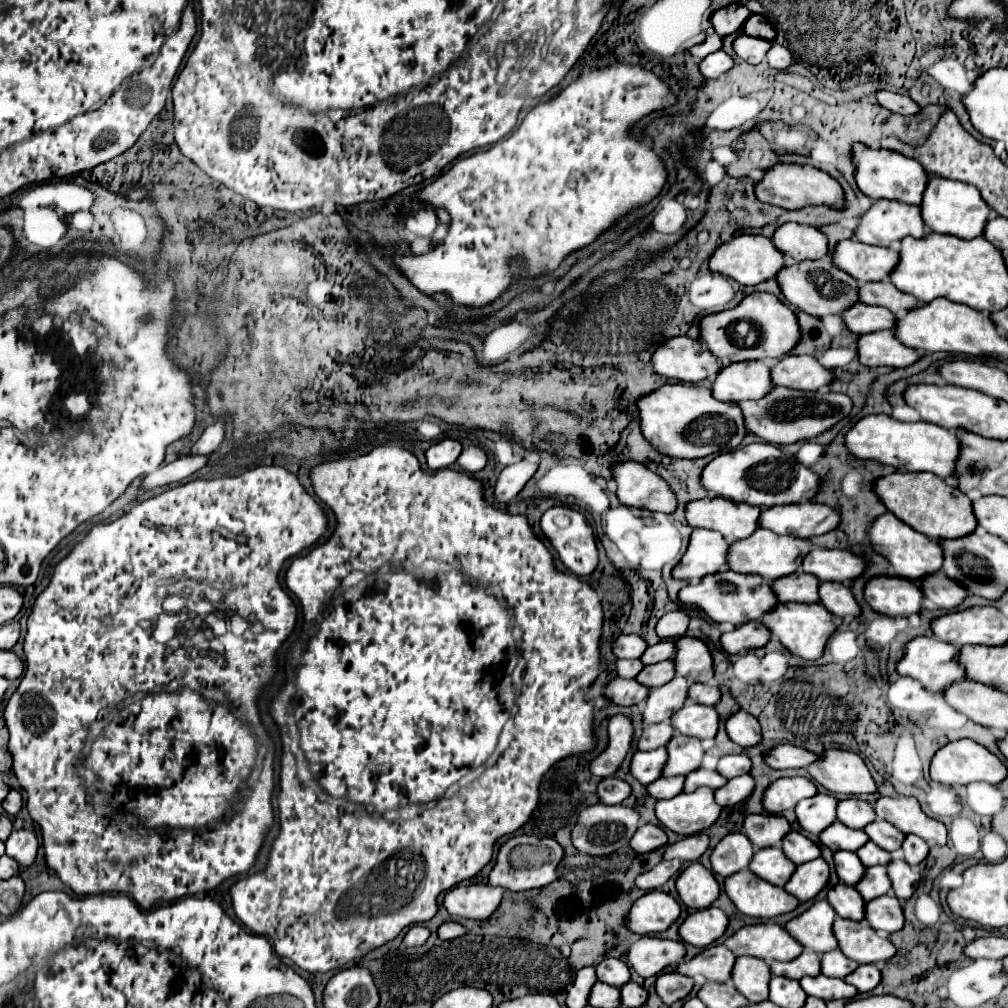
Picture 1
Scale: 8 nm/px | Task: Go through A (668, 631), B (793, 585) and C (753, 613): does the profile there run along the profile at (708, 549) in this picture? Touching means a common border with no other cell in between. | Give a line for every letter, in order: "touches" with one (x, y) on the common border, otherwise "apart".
A: apart
B: apart
C: touches (706, 575)

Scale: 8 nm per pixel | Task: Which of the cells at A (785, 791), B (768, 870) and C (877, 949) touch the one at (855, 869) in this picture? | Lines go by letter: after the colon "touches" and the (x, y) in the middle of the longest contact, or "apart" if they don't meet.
A: apart
B: apart
C: apart

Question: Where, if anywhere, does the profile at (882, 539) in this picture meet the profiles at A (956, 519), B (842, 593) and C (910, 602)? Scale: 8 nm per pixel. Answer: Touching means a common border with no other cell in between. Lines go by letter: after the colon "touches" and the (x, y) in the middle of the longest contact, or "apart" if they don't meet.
A: touches (910, 525)
B: apart
C: touches (903, 577)

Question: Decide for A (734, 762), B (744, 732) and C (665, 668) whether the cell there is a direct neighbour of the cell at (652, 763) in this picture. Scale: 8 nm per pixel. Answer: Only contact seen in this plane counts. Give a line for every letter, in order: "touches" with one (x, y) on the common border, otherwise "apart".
A: apart
B: apart
C: apart

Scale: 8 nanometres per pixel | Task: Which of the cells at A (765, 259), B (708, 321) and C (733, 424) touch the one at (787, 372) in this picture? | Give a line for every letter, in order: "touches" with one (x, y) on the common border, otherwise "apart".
A: apart
B: touches (781, 356)
C: apart

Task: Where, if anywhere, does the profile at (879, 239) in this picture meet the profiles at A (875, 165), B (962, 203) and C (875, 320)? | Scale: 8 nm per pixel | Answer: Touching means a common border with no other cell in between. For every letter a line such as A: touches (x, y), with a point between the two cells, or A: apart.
A: touches (897, 199)
B: touches (921, 218)
C: apart

